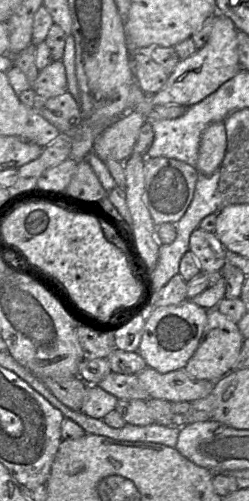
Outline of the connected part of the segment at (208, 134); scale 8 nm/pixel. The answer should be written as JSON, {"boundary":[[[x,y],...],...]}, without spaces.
{"boundary":[[[224,122],[206,127],[201,135],[196,169],[204,176],[212,175],[221,166],[228,148]]]}

